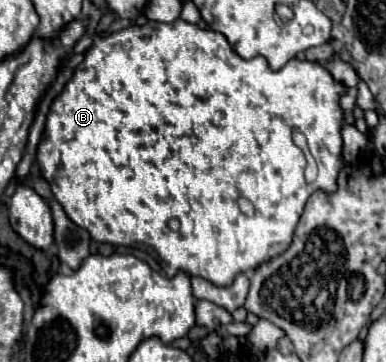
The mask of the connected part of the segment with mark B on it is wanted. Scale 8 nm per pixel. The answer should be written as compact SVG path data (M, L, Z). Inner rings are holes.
M175 20L171 24L163 22L147 22L145 26L133 26L125 28L121 32L115 32L107 38L97 38L93 46L87 50L85 60L75 68L71 80L67 82L67 88L63 88L61 96L53 102L47 128L43 132L43 140L37 150L37 164L41 174L51 186L53 196L63 206L67 216L81 228L89 230L91 238L97 242L109 242L109 244L121 244L121 246L133 246L141 250L155 250L159 258L169 266L167 276L173 278L179 270L187 276L201 276L215 286L229 286L233 284L233 278L239 272L255 270L259 264L269 262L271 258L279 256L289 248L293 242L293 232L299 224L299 218L303 214L303 208L313 192L325 192L333 194L337 192L337 176L341 170L341 152L343 152L343 138L341 130L345 124L345 112L339 104L341 96L345 94L345 84L337 82L331 72L319 64L319 62L307 62L307 60L289 60L281 70L271 70L265 56L255 56L251 60L243 60L235 48L227 42L227 38L221 32L203 30L197 24L189 24L185 20ZM293 132L303 132L307 138L309 152L317 160L319 174L317 180L307 184L303 170L305 170L305 154L301 148L293 142ZM237 198L247 198L255 206L255 216L249 218L241 212ZM171 218L179 220L179 230L169 230L167 222Z

